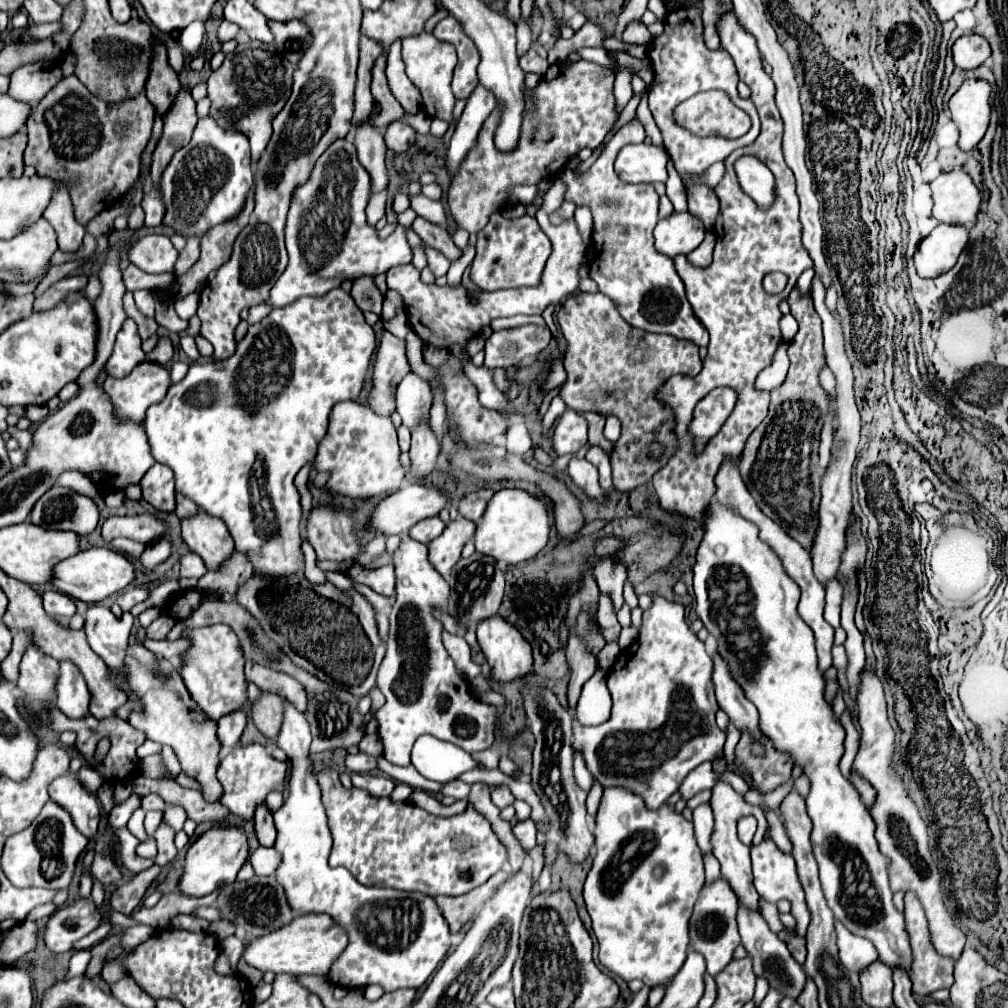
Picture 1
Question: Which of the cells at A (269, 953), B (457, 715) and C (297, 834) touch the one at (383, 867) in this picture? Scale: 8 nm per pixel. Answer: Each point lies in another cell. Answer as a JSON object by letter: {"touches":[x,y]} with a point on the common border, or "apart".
{"A":"apart","B":"apart","C":{"touches":[346,868]}}

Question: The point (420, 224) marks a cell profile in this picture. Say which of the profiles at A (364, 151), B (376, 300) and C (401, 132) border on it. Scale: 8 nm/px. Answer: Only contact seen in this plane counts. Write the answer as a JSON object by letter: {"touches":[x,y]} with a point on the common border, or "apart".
{"A":"apart","B":"apart","C":"apart"}

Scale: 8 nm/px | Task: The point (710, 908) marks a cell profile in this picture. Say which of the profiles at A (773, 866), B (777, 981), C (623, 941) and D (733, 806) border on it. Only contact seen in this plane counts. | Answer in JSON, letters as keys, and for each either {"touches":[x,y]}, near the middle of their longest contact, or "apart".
{"A":"apart","B":{"touches":[737,925]},"C":{"touches":[690,917]},"D":{"touches":[732,889]}}

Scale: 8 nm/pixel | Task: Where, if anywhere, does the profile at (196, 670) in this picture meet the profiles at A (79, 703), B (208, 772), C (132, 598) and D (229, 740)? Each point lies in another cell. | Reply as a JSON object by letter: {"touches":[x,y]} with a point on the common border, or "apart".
{"A":"apart","B":{"touches":[192,697]},"C":"apart","D":{"touches":[230,712]}}

